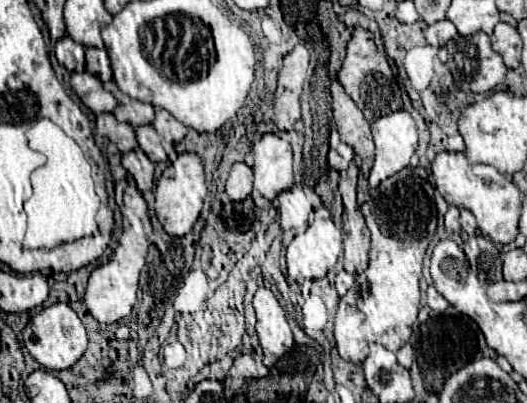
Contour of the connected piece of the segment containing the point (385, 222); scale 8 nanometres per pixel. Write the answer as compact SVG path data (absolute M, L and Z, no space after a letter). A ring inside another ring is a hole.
M411 167L381 181L361 205L361 211L371 231L369 267L357 275L355 285L341 297L333 331L339 355L351 363L361 363L367 357L369 343L381 343L383 347L397 351L411 337L411 327L419 313L423 257L437 227L433 187Z

